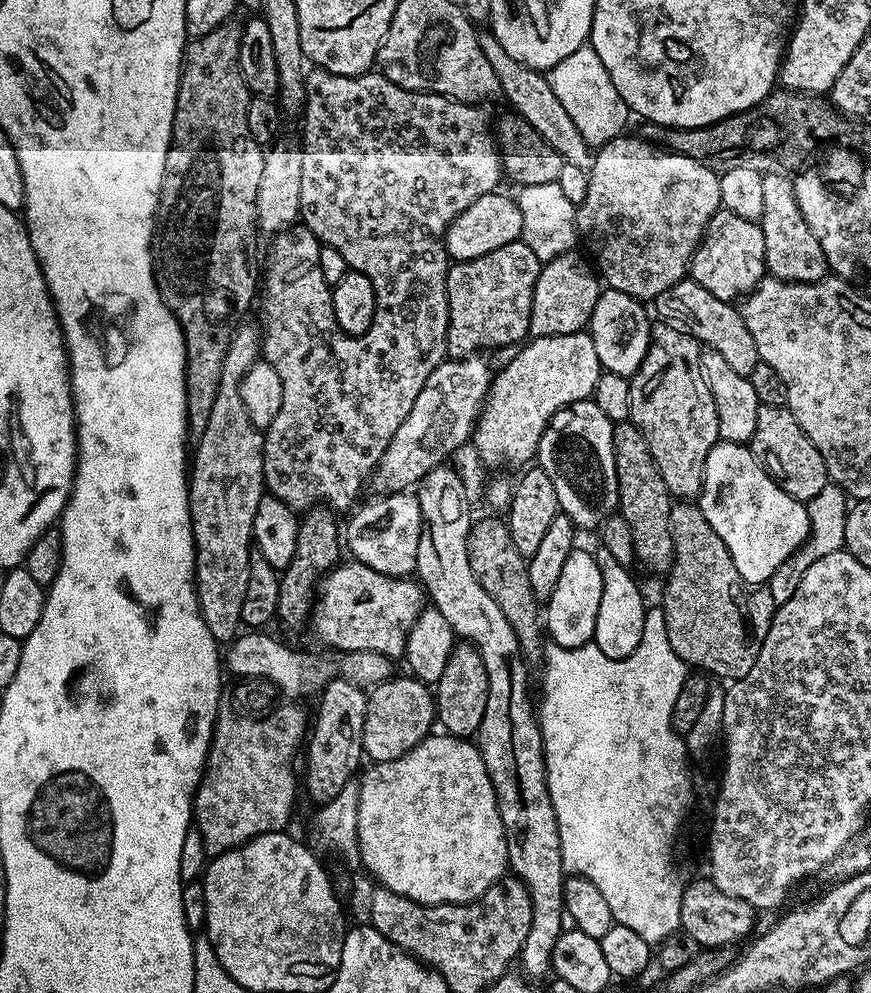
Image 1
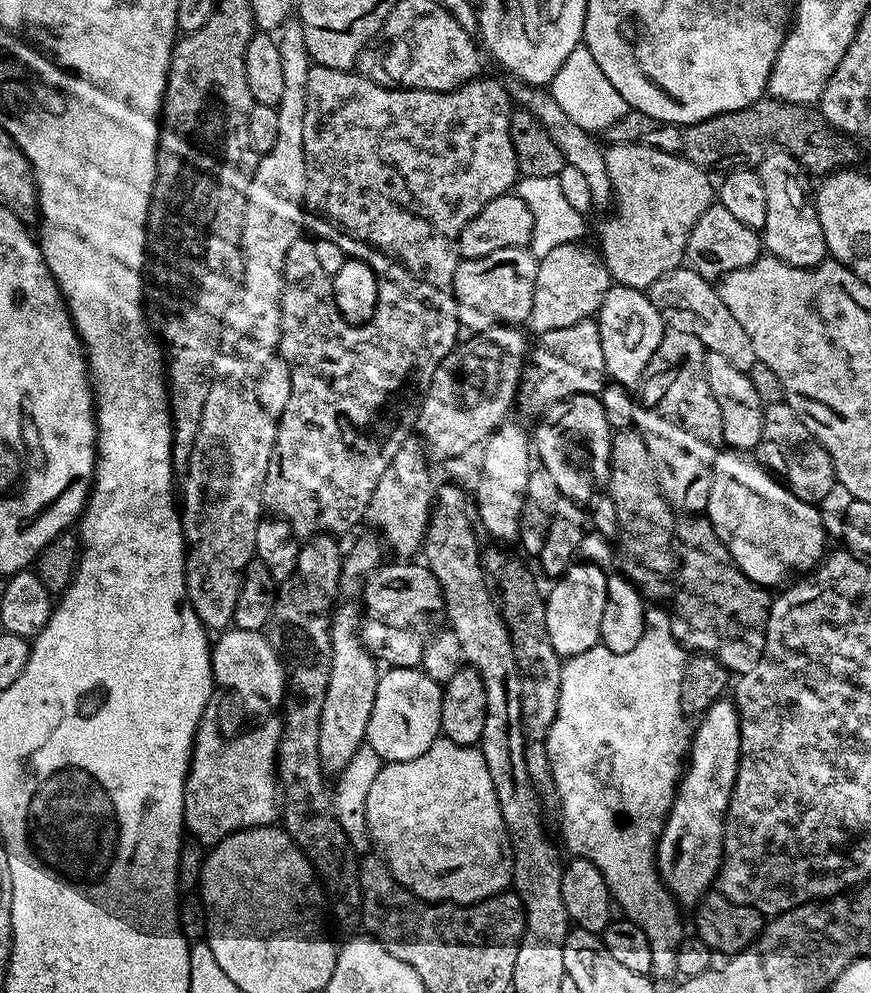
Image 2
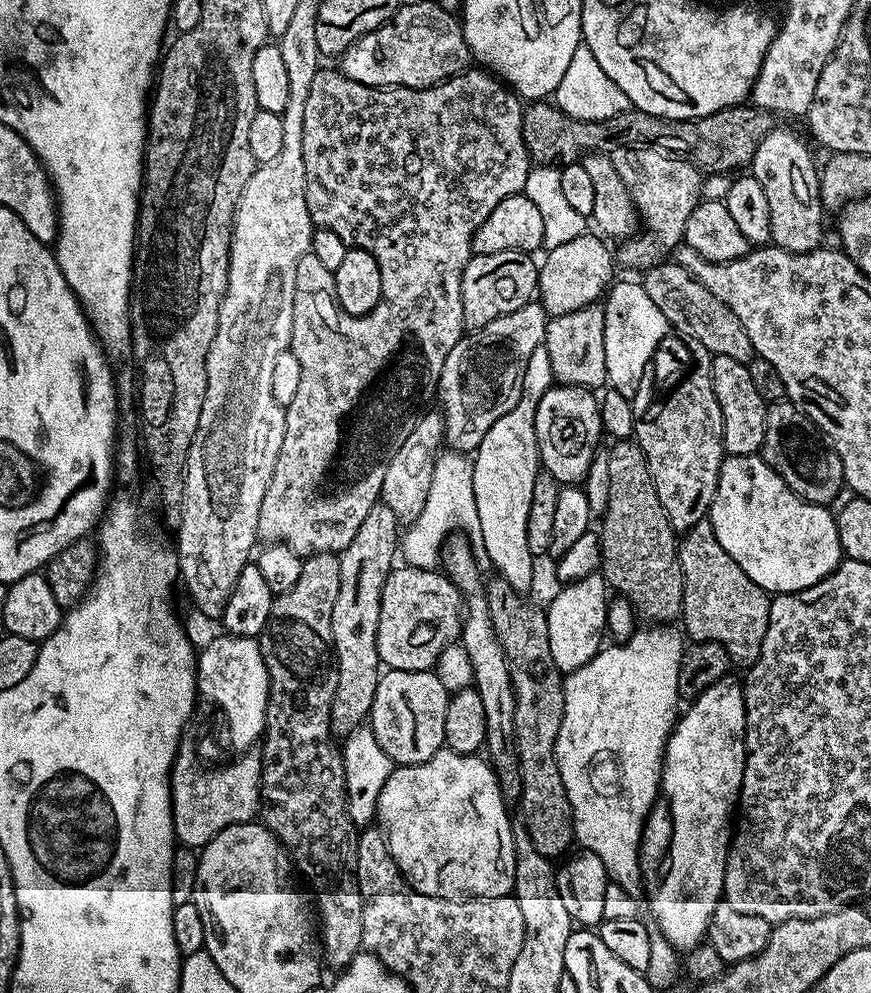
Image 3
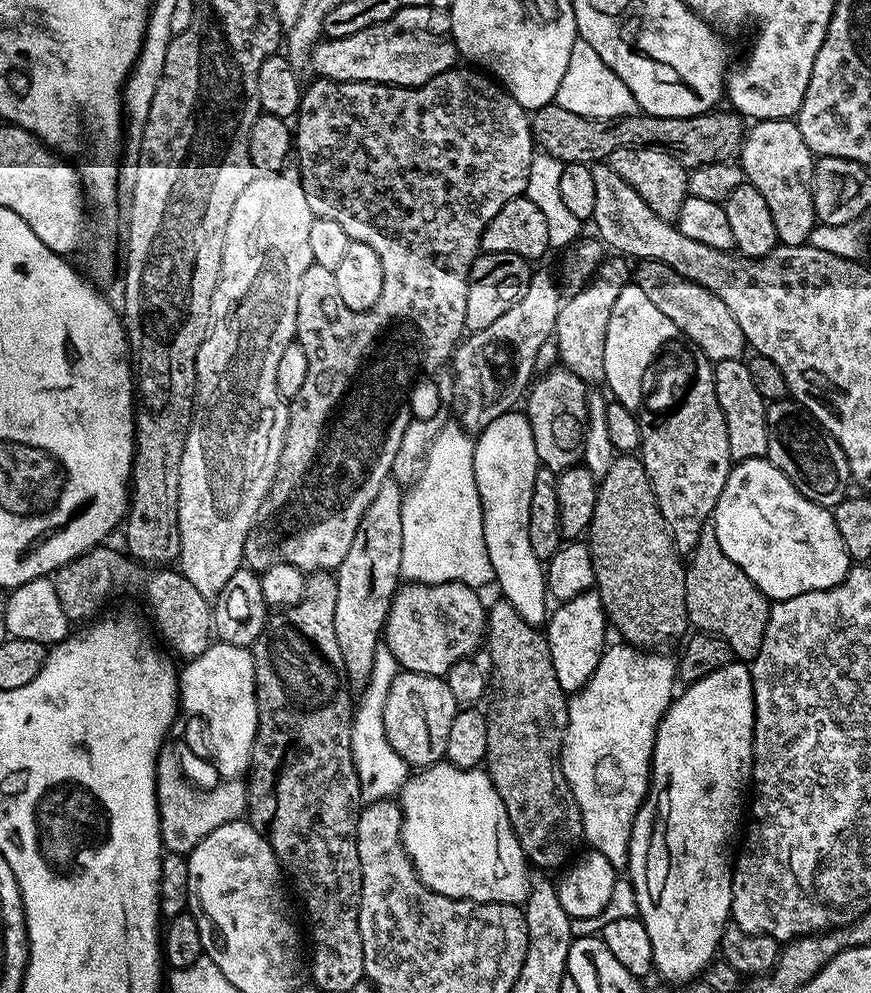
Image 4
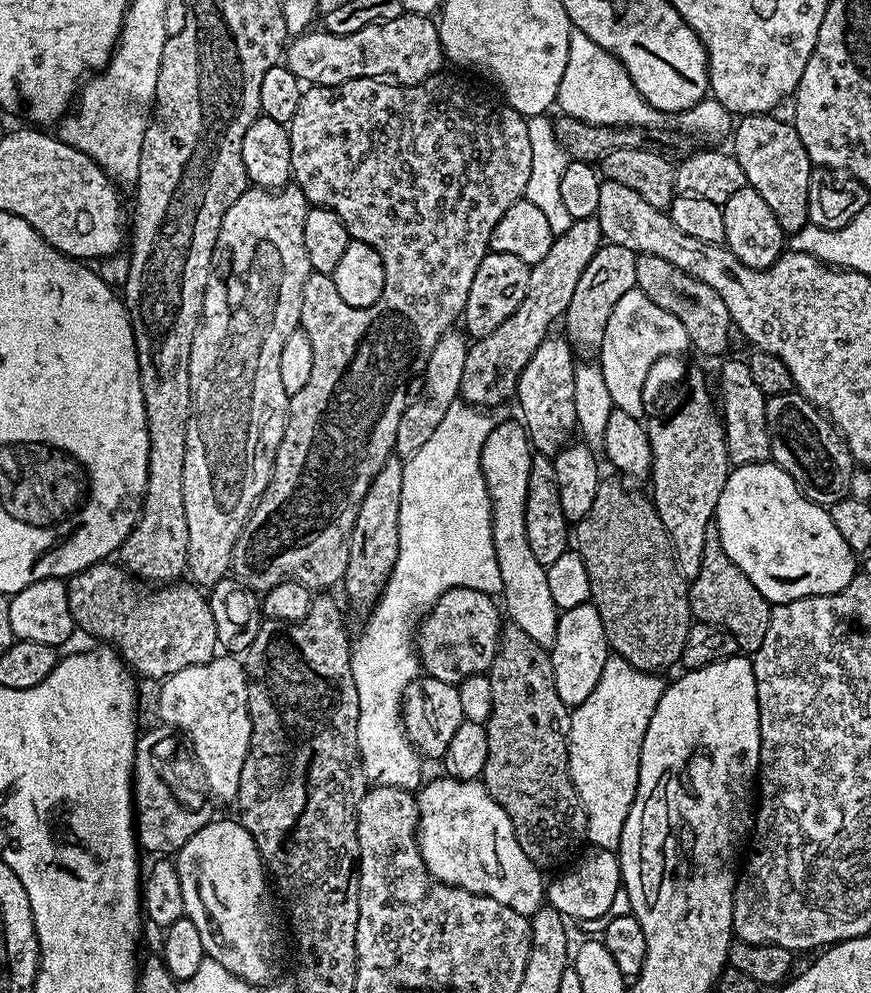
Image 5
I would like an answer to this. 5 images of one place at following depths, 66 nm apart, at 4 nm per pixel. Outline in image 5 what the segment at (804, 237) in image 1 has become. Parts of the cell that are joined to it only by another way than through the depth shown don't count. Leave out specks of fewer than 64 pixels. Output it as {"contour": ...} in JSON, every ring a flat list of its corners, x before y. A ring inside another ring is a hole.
{"contour":[[776,114,746,116,735,125,731,140,731,151,747,187,762,194,766,206,774,210,774,218,778,218,778,226,782,226,786,234,802,230,808,223,808,191,814,165,795,127,789,121,787,124,779,120]]}

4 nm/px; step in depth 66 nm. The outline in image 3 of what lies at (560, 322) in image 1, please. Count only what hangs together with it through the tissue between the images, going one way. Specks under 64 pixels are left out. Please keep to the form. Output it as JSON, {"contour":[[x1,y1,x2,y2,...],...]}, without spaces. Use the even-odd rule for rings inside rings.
{"contour":[[585,232,543,255,545,258,541,259,537,269,537,297,549,317,573,313,584,306,597,303,605,295,613,283,614,266,616,267,613,251,611,254,607,246,610,247,597,233]]}

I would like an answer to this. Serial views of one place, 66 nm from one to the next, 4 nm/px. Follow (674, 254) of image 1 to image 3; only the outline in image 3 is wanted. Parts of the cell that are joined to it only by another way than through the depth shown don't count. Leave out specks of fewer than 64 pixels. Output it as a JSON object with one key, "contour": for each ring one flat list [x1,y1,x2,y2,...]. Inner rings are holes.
{"contour":[[655,146,619,148,610,155,614,162,614,170,618,170,618,178,622,178,623,185,630,192,630,198,636,207,636,215,643,228,639,234,619,245,619,263,621,265,624,263,628,268,640,268,639,270,663,264,677,248,681,247,686,221,690,219,690,210,694,210,694,206,702,199,700,195,702,173,690,162,662,152]]}

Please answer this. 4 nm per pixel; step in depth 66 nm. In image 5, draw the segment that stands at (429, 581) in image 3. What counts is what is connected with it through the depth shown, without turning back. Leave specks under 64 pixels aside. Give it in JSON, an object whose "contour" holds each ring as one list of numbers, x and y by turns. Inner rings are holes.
{"contour":[[451,588,424,613,414,632,420,667,438,682,459,685,471,676,482,676,491,668,500,650,502,608,487,592,473,588]]}

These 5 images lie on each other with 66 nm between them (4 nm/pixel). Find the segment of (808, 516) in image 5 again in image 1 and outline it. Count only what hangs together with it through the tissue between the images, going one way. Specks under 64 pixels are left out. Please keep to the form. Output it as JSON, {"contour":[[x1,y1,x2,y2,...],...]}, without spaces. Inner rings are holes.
{"contour":[[716,441,706,458,698,506,706,522,714,526,714,534,726,542,738,574,751,584,767,585,778,566,802,547,810,535,805,505,780,488,757,462,748,444]]}

